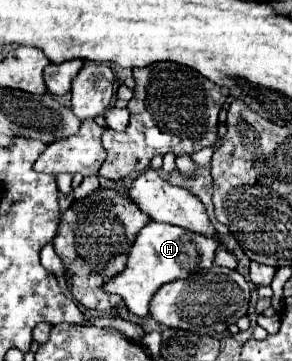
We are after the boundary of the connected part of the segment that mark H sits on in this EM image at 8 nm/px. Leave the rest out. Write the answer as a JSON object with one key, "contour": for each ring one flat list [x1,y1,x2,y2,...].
{"contour":[[150,221,136,235,136,241,132,243,132,249,128,251,126,269,118,277,104,283,104,291,122,297,126,307,130,309,130,313,146,317,148,303,150,303,152,295,156,293,156,289,160,289,160,285,164,285,168,281,188,279,190,275,194,275,202,269,210,269,216,247,218,247,216,239,202,237,198,233,180,229,176,225]]}

